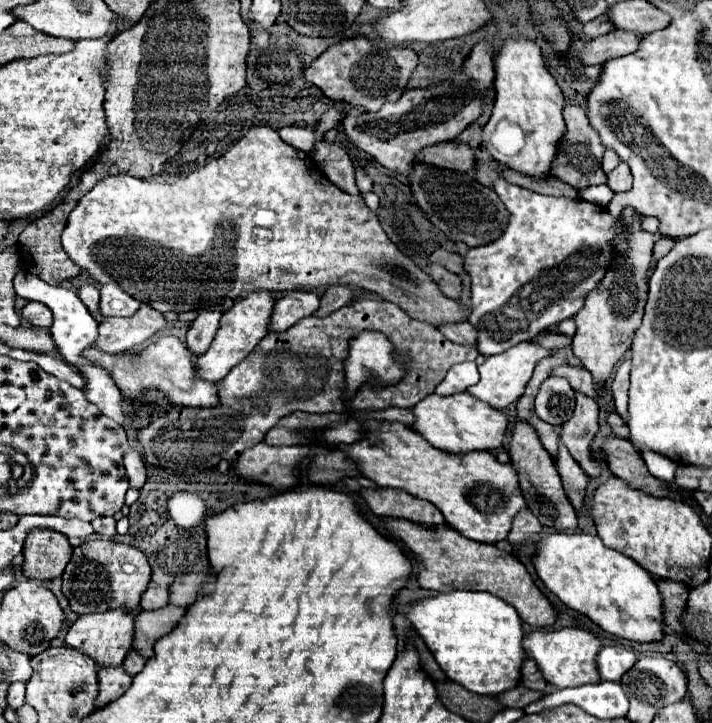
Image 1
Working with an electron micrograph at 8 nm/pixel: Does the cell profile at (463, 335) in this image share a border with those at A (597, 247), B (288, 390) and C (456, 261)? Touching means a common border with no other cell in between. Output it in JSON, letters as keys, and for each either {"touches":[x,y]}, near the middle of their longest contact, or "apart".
{"A":{"touches":[476,329]},"B":{"touches":[453,341]},"C":"apart"}

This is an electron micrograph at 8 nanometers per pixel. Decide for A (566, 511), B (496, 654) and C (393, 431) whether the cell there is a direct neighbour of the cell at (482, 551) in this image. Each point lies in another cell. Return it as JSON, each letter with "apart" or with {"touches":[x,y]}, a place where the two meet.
{"A":"apart","B":{"touches":[488,593]},"C":{"touches":[469,537]}}

